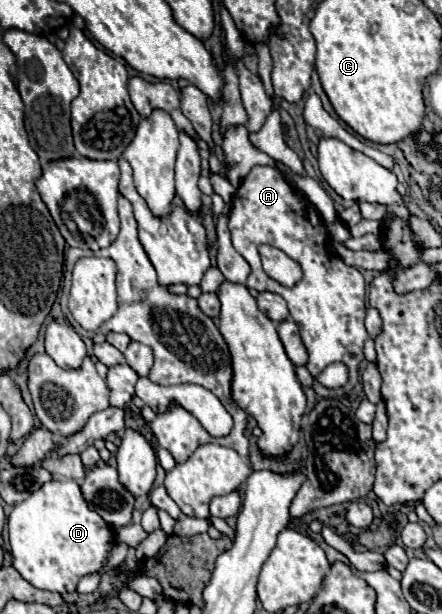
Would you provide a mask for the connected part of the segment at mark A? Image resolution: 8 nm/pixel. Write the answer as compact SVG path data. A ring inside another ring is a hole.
M254 166L250 174L242 180L232 204L228 228L232 234L232 246L246 258L252 268L246 286L258 292L276 292L288 302L290 316L298 324L300 338L308 350L306 368L312 378L316 378L332 362L344 362L348 366L350 380L344 388L328 390L314 380L314 392L320 398L344 396L358 382L358 364L360 360L364 360L362 346L368 338L364 325L366 290L362 274L328 252L328 234L324 224L320 222L320 216L316 214L312 204L302 194L298 194L274 168ZM260 244L280 248L302 266L304 276L294 288L284 288L276 280L268 278L260 264Z

